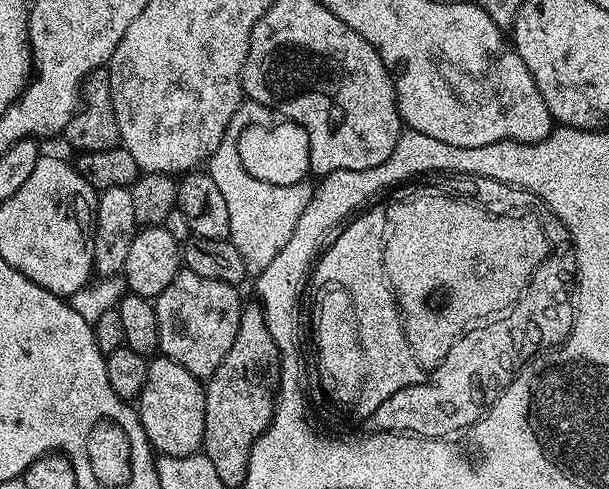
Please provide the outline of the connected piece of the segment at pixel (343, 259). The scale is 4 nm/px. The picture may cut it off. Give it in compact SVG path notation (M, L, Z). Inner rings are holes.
M372 207L350 218L332 236L331 242L322 250L315 264L319 268L319 279L323 281L313 281L315 289L320 289L323 283L327 283L327 279L343 281L349 285L357 301L363 345L371 361L369 383L361 393L358 411L362 412L372 411L390 393L399 393L411 385L419 385L426 374L419 361L415 361L415 353L411 353L393 289L385 277L385 207Z

